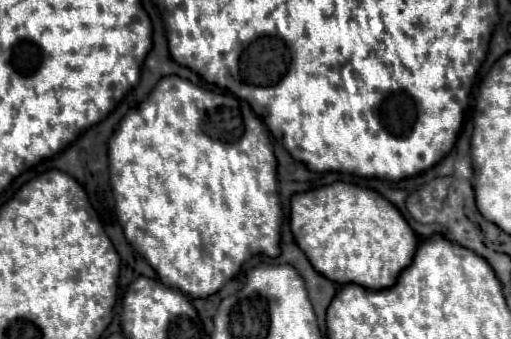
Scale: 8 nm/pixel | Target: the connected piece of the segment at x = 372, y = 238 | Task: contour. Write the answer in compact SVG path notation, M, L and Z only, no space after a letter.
M348 182L294 194L290 230L316 272L336 284L354 282L370 290L394 286L418 246L418 236L394 204L376 190Z

